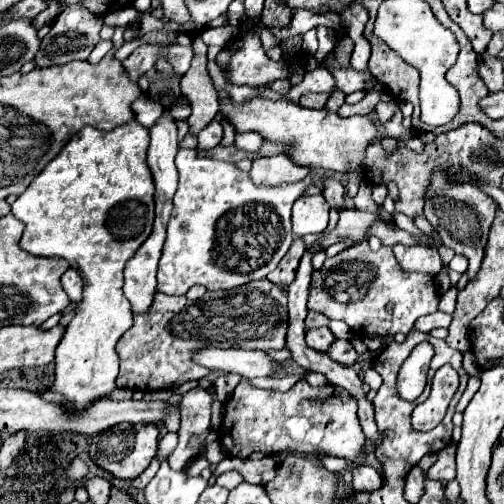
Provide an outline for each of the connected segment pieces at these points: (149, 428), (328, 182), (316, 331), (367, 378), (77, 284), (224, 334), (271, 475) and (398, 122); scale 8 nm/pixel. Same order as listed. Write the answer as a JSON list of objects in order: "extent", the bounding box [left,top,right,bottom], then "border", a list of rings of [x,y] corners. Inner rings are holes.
[{"extent":[90,424,158,480],"border":[[[118,424],[94,436],[90,446],[90,458],[116,478],[134,480],[150,464],[158,448],[158,426],[156,424]]]},{"extent":[324,178,346,212],"border":[[[334,178],[324,180],[324,198],[328,200],[330,206],[338,208],[338,212],[342,212],[346,208],[344,206],[344,186]]]},{"extent":[306,328,334,352],"border":[[[310,328],[310,330],[306,330],[306,344],[314,350],[326,352],[332,342],[334,342],[334,334],[328,328]]]},{"extent":[360,368,382,391],"border":[[[373,368],[360,372],[360,376],[362,376],[363,381],[373,390],[377,391],[382,385],[382,377]]]},{"extent":[62,270,82,302],"border":[[[66,270],[62,276],[62,286],[66,290],[66,294],[70,296],[72,302],[80,302],[82,300],[82,278],[76,270]]]},{"extent":[118,280,288,390],"border":[[[254,280],[232,290],[206,292],[200,300],[192,302],[186,296],[168,296],[156,292],[152,308],[142,314],[134,314],[132,328],[118,342],[120,354],[120,376],[118,388],[130,390],[174,390],[190,380],[200,380],[210,374],[208,368],[198,366],[192,360],[196,348],[260,348],[260,350],[282,350],[286,346],[286,328],[288,328],[288,290],[272,284],[270,280]]]},{"extent":[216,456,276,484],"border":[[[226,456],[218,466],[216,466],[216,476],[226,472],[226,470],[236,470],[244,476],[246,482],[252,484],[266,484],[270,480],[276,478],[276,460],[272,456],[264,456],[260,460],[254,458],[234,458],[234,456]]]},{"extent":[384,110,414,140],"border":[[[400,110],[384,124],[384,130],[386,130],[386,134],[390,138],[396,138],[396,140],[410,140],[410,138],[414,138],[414,134],[402,126],[402,114],[400,114]]]}]

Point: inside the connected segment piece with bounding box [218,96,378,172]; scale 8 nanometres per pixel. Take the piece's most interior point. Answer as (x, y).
(318, 139)

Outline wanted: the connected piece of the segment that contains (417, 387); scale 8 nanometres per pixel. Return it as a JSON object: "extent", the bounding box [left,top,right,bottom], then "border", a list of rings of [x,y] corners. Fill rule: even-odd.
{"extent":[396,344,434,400],"border":[[[420,344],[410,352],[408,360],[400,366],[396,390],[404,400],[416,400],[422,394],[432,356],[434,356],[434,348],[430,344],[426,346]]]}

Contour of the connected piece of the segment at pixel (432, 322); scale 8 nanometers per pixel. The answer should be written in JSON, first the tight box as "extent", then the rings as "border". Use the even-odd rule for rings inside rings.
{"extent":[416,312,452,332],"border":[[[434,312],[434,314],[428,314],[428,316],[420,318],[420,320],[416,322],[416,328],[418,328],[418,330],[424,330],[424,332],[430,332],[432,328],[438,328],[438,326],[448,328],[450,322],[452,322],[452,316],[450,316],[450,314]]]}

